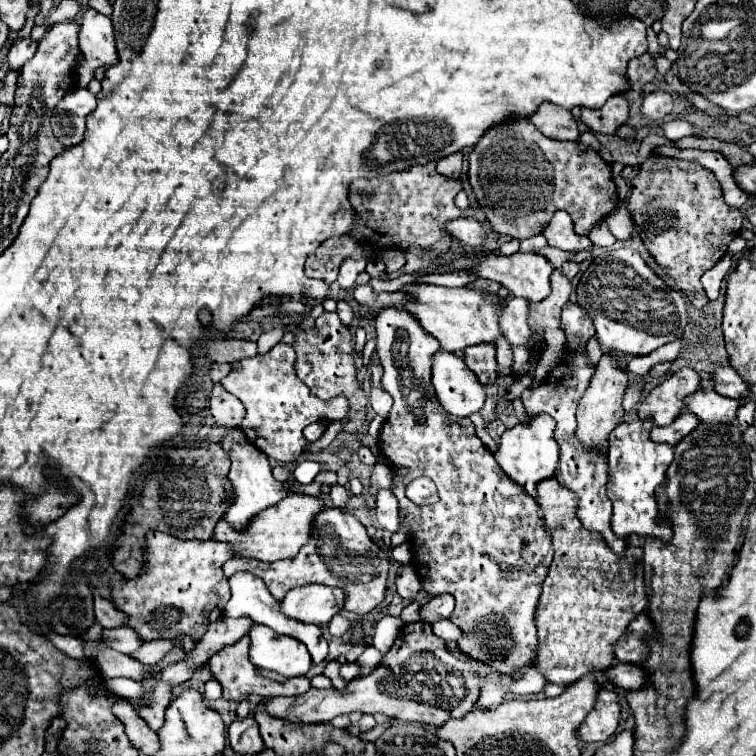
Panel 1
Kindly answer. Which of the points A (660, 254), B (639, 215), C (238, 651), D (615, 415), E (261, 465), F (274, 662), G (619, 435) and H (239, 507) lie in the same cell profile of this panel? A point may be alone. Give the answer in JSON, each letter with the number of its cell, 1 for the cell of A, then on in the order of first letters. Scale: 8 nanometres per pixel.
{"A":1,"B":1,"C":2,"D":3,"E":4,"F":5,"G":6,"H":4}

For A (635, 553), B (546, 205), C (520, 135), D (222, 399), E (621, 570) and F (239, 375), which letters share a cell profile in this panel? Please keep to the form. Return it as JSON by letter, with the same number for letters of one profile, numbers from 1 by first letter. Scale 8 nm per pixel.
{"A":1,"B":2,"C":2,"D":3,"E":1,"F":4}

